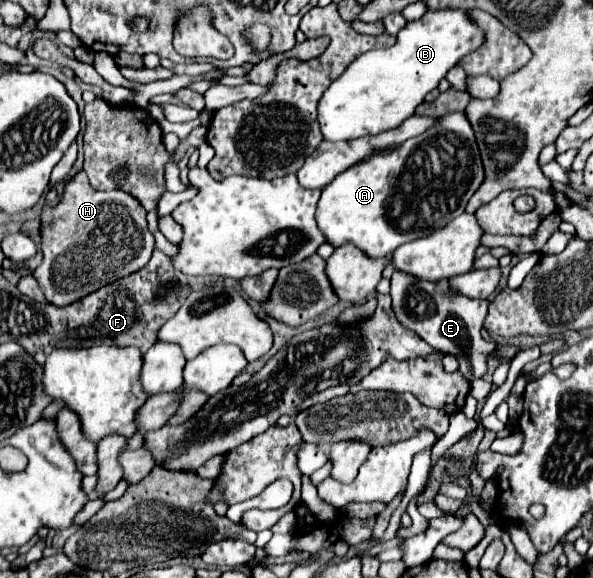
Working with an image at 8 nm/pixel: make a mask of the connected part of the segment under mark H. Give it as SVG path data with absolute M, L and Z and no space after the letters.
M79 171L75 177L71 177L65 183L65 191L61 195L61 201L55 207L45 205L41 213L41 251L43 261L33 271L33 277L39 281L39 287L43 289L43 295L53 305L71 305L73 301L79 301L81 297L87 297L89 293L127 277L129 273L137 273L137 269L143 269L149 263L149 257L155 249L155 239L147 229L147 211L143 205L133 199L125 191L97 191L89 185L85 171Z

